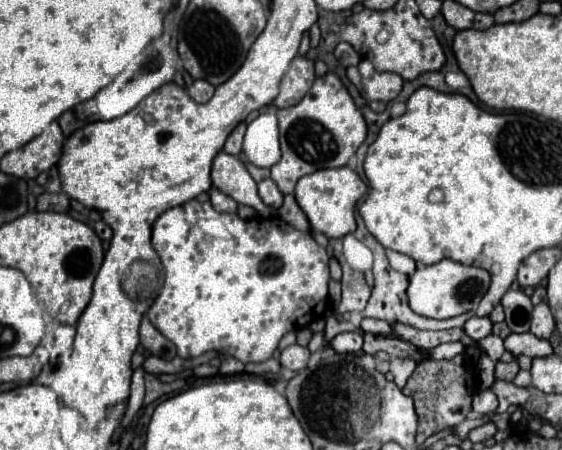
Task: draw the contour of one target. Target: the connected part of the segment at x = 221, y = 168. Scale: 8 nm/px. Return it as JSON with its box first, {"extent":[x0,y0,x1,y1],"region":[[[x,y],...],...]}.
{"extent":[212,151,276,217],"region":[[[220,151],[212,163],[212,185],[222,193],[230,195],[242,205],[254,207],[262,217],[274,217],[276,209],[262,203],[258,195],[258,185],[246,171],[242,161],[234,155]]]}

